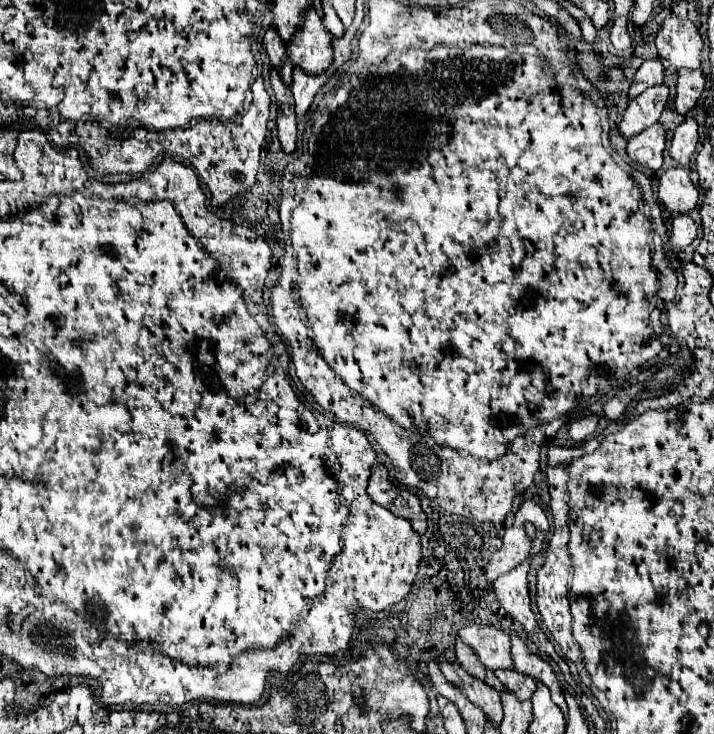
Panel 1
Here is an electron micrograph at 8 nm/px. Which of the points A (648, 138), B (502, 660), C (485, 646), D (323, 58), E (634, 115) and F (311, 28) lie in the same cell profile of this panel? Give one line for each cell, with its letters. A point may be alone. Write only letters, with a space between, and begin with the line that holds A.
A
B C
D F
E

